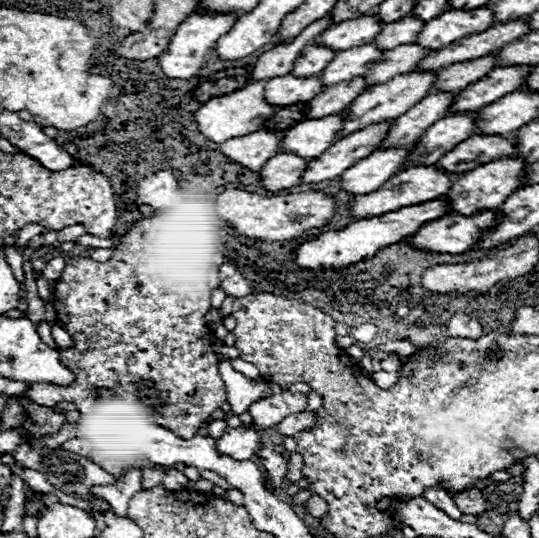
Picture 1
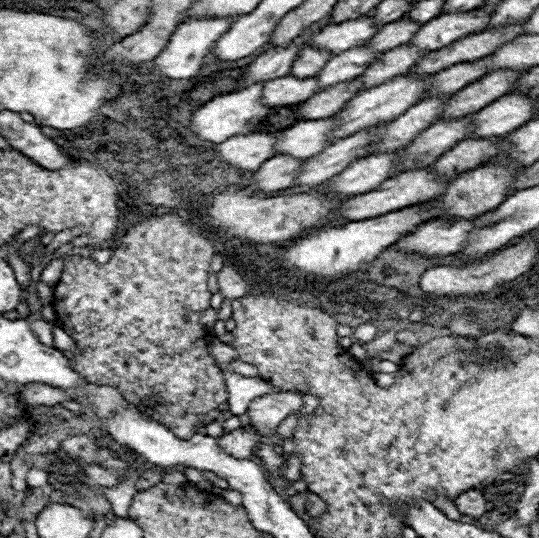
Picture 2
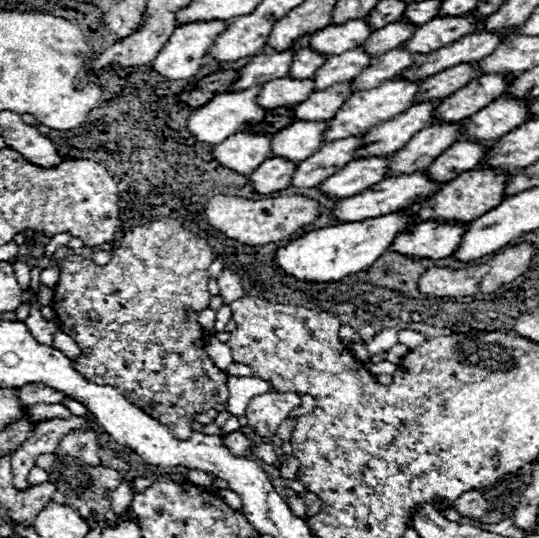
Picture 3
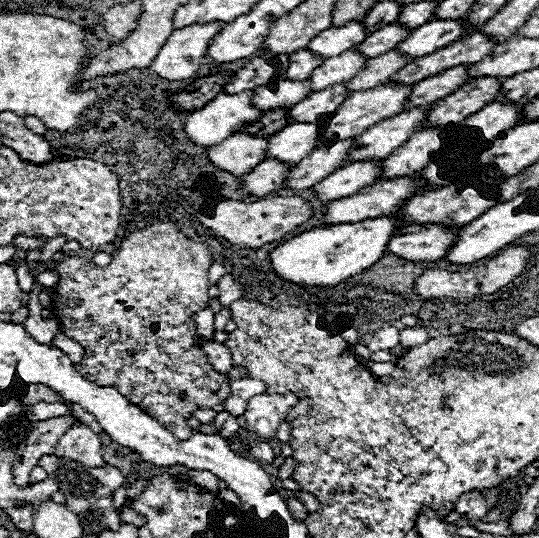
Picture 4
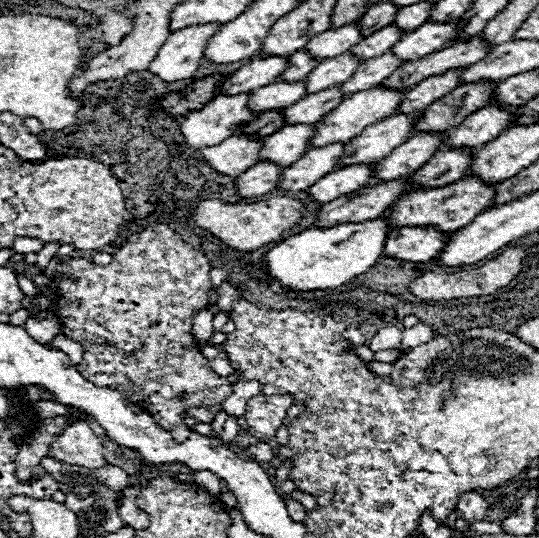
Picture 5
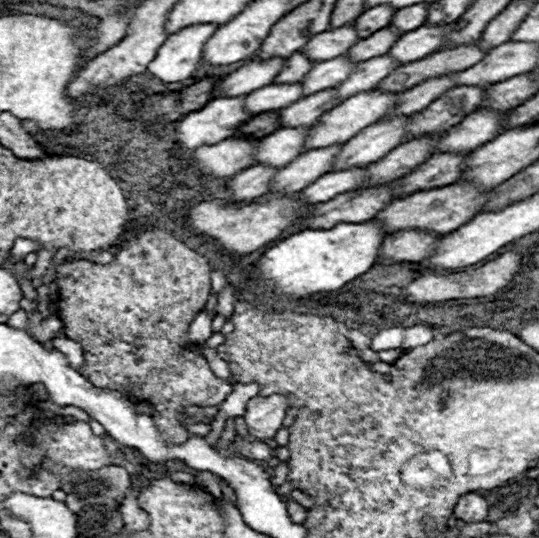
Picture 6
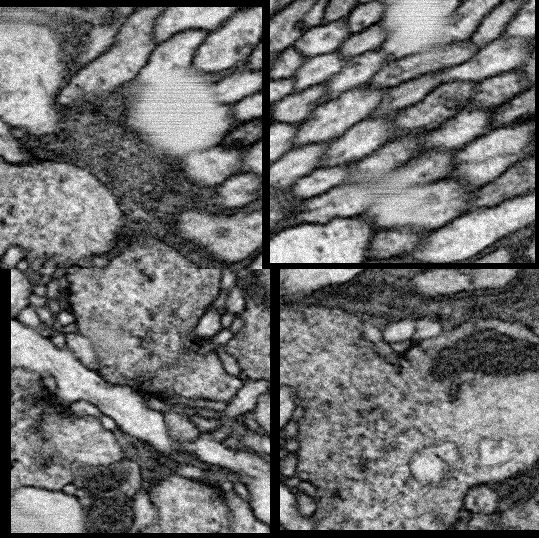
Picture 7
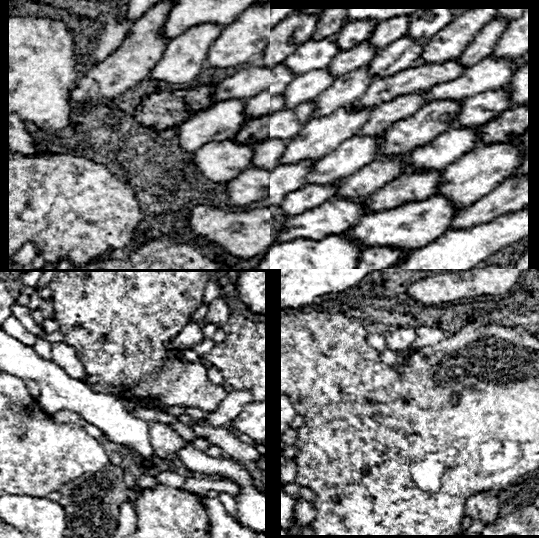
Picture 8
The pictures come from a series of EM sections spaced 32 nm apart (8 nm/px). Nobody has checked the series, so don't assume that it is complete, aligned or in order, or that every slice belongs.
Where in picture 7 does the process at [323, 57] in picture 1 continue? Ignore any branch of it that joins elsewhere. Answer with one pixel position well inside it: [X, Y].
[287, 65]

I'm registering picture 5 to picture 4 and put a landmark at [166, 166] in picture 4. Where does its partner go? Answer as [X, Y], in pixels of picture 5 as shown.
[166, 166]

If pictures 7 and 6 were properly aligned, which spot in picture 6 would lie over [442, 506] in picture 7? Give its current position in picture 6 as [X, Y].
[432, 515]

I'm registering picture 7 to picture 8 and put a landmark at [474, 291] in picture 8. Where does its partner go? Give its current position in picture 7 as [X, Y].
[473, 285]

